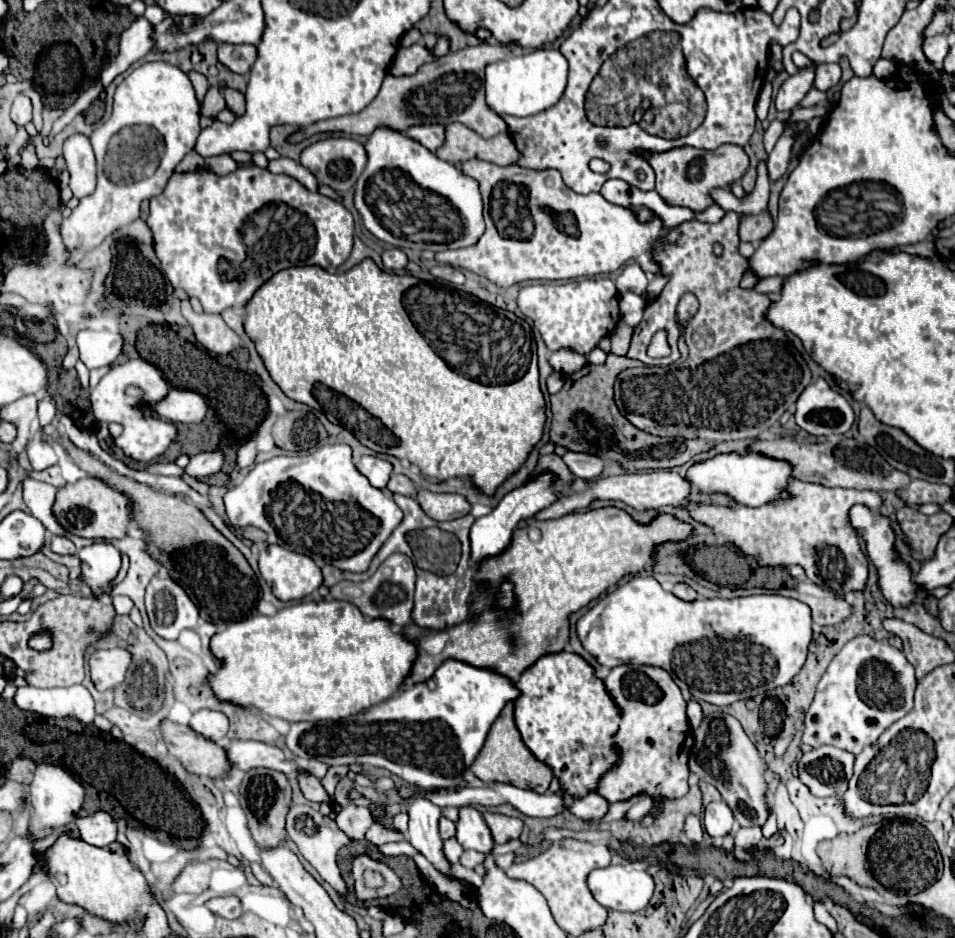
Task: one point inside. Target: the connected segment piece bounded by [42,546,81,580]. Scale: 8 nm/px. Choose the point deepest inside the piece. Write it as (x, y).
(72, 562)

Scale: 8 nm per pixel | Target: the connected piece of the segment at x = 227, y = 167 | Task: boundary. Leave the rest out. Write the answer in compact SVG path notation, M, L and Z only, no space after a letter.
M206 158L206 168L214 174L230 174L236 170L236 162L232 158Z

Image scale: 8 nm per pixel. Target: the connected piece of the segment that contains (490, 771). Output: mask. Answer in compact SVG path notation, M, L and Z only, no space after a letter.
M508 702L500 716L496 718L496 722L492 724L490 732L488 732L488 738L486 738L486 744L484 748L480 750L478 758L474 760L472 768L476 778L480 778L482 782L504 782L504 784L520 784L520 786L526 786L530 790L536 790L540 794L544 794L552 782L552 770L536 760L536 756L532 756L532 752L526 748L526 744L522 742L522 736L514 724L514 704Z

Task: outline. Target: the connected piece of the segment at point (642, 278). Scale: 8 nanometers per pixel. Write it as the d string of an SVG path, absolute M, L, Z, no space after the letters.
M628 264L622 274L616 278L616 288L620 294L624 292L634 292L634 294L642 294L648 286L648 278L644 274L644 270L640 268L640 264Z

